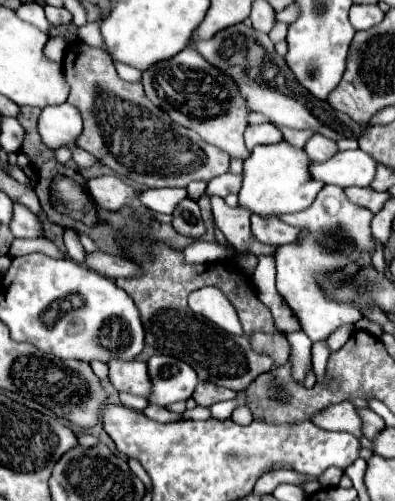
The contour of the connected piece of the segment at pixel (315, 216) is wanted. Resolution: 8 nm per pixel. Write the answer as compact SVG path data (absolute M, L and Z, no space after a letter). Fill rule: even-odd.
M324 185L308 209L290 213L290 215L282 215L282 221L286 221L288 225L308 229L310 239L304 239L300 245L292 245L294 255L274 255L276 271L278 271L276 289L282 295L282 299L288 303L288 307L296 313L296 317L300 319L302 331L314 343L324 341L332 331L340 329L342 325L356 323L362 317L362 313L352 307L342 307L338 303L330 303L328 299L324 299L322 293L318 291L316 273L328 273L328 271L342 269L348 263L356 261L360 257L360 253L364 251L364 247L366 247L366 251L374 249L374 241L372 241L372 233L370 233L372 217L374 215L368 209L354 205L350 199L346 199L344 189L334 187L334 185ZM340 231L342 231L342 237L340 237ZM324 237L332 237L336 241L336 245L328 247L326 243L322 243Z

